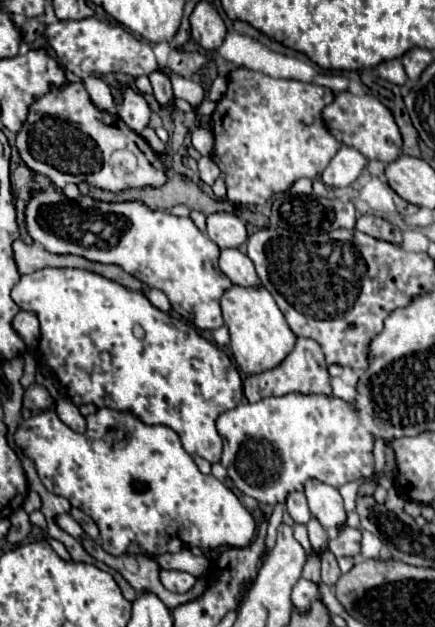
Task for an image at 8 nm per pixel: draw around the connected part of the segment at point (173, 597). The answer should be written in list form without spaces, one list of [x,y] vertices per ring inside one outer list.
[[[90,538],[82,540],[82,546],[86,548],[86,552],[88,552],[90,556],[94,556],[96,560],[104,562],[106,566],[118,570],[118,572],[126,578],[126,582],[128,582],[132,588],[136,588],[140,594],[144,594],[144,592],[156,594],[156,596],[166,604],[168,610],[174,610],[174,608],[180,606],[180,604],[186,604],[186,602],[192,602],[192,600],[200,598],[200,596],[206,592],[206,588],[208,588],[206,582],[200,578],[200,580],[196,582],[196,586],[194,586],[188,594],[172,594],[172,592],[168,592],[168,590],[162,586],[162,582],[160,582],[160,578],[158,578],[160,566],[158,566],[156,560],[152,560],[150,556],[140,556],[140,554],[138,554],[138,556],[134,556],[134,554],[132,554],[132,556],[130,556],[130,554],[126,554],[126,556],[112,556],[112,554],[108,554],[108,552],[104,552],[102,546],[96,544],[96,542],[90,540]]]

